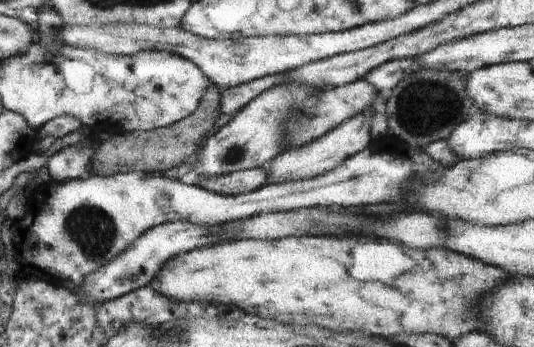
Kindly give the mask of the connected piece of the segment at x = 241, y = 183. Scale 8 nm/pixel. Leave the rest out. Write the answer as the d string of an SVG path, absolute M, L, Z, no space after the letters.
M267 167L236 171L224 176L200 178L197 187L220 195L240 195L268 183Z

